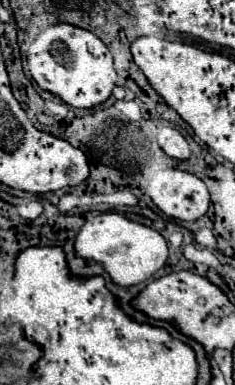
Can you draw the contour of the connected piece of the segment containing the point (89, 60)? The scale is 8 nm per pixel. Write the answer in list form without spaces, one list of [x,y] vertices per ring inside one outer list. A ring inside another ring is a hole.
[[[69,24],[49,26],[35,38],[27,50],[27,68],[41,90],[55,94],[73,108],[93,108],[105,102],[117,86],[117,72],[107,46],[93,32]]]

